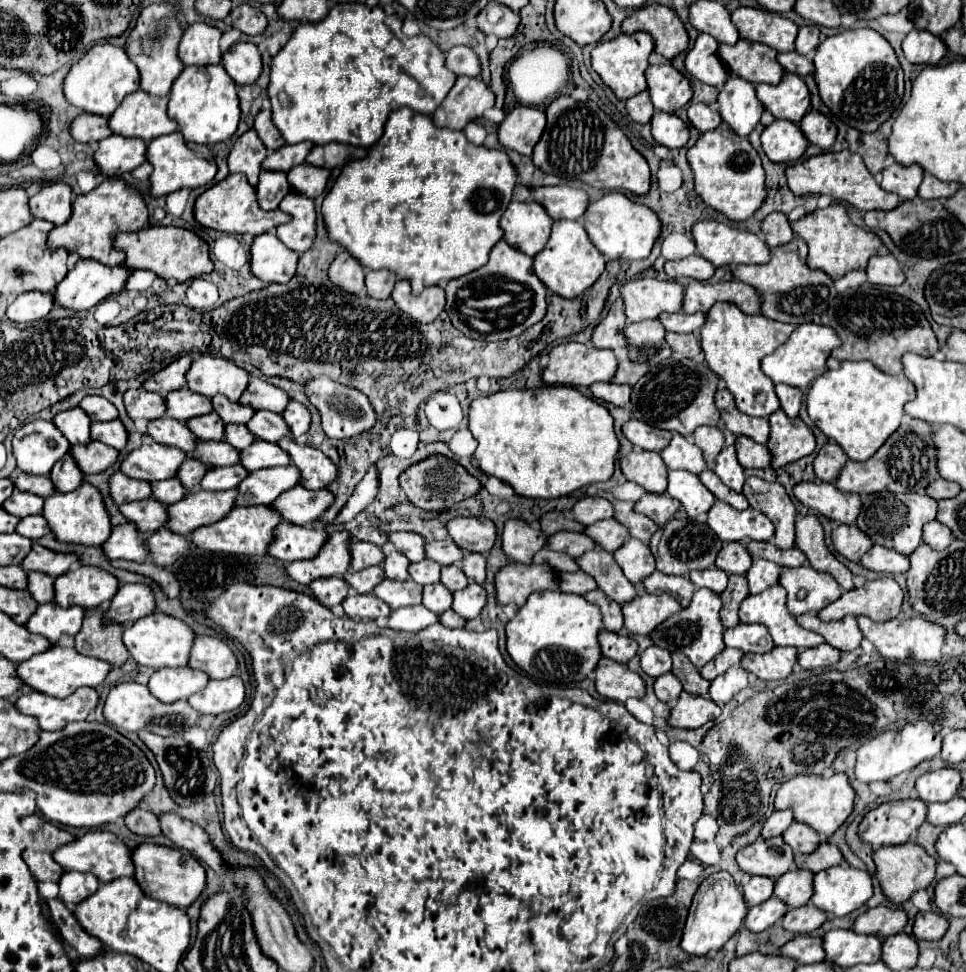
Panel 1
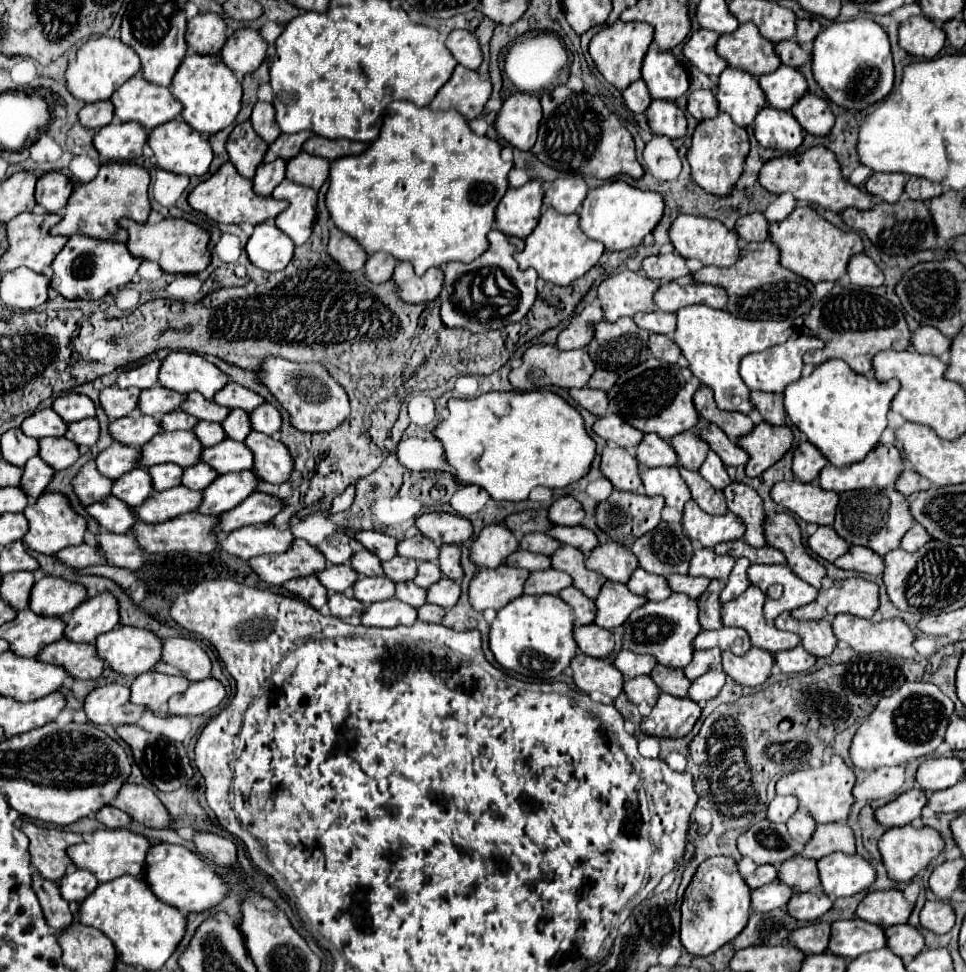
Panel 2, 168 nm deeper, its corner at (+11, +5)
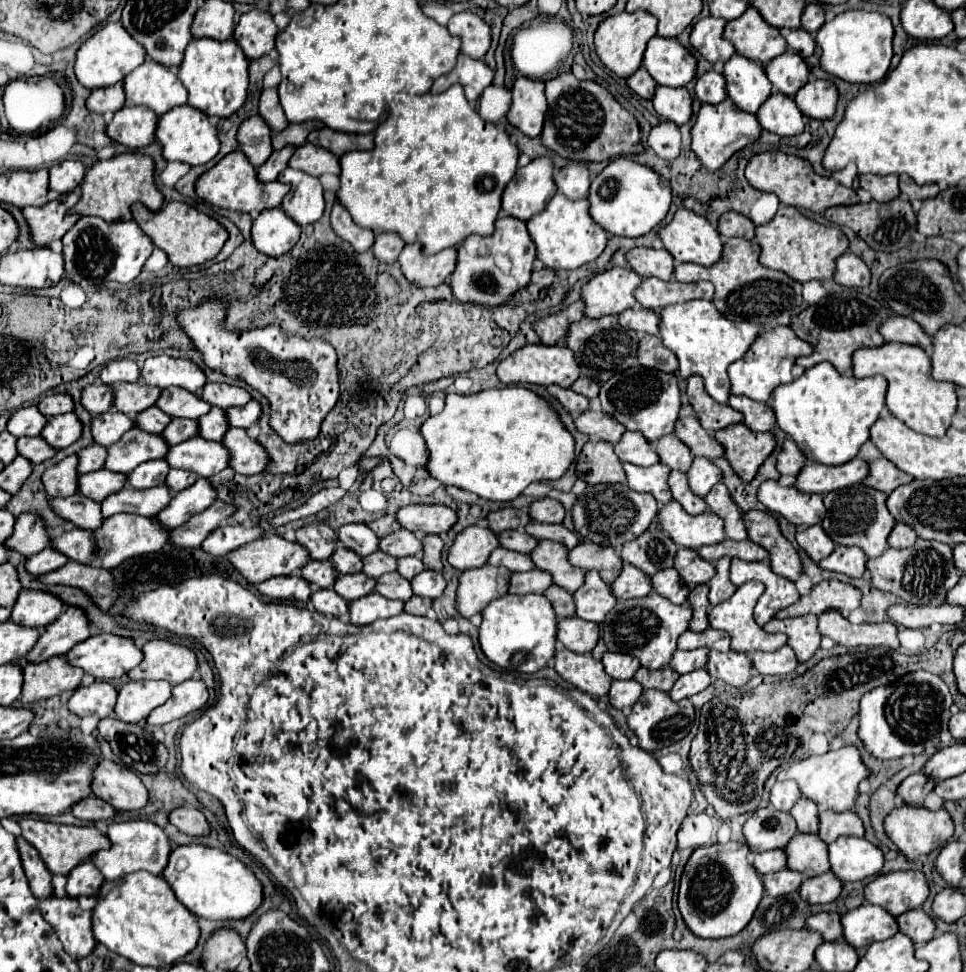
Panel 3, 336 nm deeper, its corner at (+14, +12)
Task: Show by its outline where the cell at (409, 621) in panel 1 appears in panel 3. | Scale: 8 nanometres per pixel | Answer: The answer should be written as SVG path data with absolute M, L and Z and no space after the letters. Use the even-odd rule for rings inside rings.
M372 592L372 594L348 604L350 618L352 618L350 622L356 626L366 626L378 618L390 618L390 616L400 614L402 606L404 606L404 602L400 602L400 600L388 600L388 598L382 598L380 594Z

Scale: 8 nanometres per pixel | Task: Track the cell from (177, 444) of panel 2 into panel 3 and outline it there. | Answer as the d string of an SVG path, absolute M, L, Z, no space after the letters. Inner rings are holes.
M132 428L108 448L104 468L110 472L128 474L142 462L164 458L166 450L168 446L162 442L160 434L148 434L144 430Z

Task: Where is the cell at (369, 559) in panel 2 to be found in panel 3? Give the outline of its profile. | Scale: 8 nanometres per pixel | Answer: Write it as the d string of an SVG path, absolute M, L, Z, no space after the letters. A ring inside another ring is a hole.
M336 548L330 556L330 562L338 574L356 574L362 570L362 558L346 548Z

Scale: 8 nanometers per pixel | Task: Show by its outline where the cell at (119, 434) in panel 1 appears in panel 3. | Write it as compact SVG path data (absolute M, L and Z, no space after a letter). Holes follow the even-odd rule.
M74 412L70 414L60 414L60 416L54 416L52 420L48 418L46 426L42 428L40 436L56 450L62 450L70 444L74 444L78 438L80 438L80 432L82 432L82 424L80 420L76 418Z

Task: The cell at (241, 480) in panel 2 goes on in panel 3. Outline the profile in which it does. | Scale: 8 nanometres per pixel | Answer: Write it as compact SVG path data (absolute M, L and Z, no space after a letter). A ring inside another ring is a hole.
M200 478L190 488L178 492L170 504L154 516L154 520L166 530L174 530L188 522L194 514L206 510L210 502L214 502L214 486L210 486L206 478Z

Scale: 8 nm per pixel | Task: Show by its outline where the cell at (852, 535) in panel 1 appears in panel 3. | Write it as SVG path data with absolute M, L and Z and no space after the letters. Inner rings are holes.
M814 524L810 528L804 528L796 534L796 542L798 546L814 560L820 562L822 558L826 558L832 550L834 550L834 542L830 542L830 538L826 538L826 532L822 530L820 524Z

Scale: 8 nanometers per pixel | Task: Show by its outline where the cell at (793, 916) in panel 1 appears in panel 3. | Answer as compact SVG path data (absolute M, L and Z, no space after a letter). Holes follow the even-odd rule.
M826 872L820 876L806 878L800 886L802 898L806 898L810 904L826 904L832 902L840 896L842 892L842 882L834 876L834 872Z

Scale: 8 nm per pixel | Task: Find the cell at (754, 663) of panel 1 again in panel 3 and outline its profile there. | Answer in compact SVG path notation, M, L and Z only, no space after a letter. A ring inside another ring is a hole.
M712 650L708 654L706 670L712 678L722 680L734 688L744 686L750 676L752 676L752 666L750 658L744 654L734 654L734 652L716 652Z

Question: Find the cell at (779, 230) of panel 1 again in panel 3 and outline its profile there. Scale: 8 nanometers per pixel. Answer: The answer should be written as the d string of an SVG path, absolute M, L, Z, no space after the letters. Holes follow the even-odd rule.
M724 212L720 218L718 218L718 232L726 238L732 238L732 236L740 236L740 238L746 238L746 240L752 240L754 238L754 224L738 214L738 212Z

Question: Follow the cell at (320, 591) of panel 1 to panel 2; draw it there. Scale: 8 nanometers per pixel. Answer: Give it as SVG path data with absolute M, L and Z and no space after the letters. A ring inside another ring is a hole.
M317 575L291 579L291 581L285 583L285 589L291 591L291 593L295 593L295 595L299 595L301 599L305 599L315 609L321 609L327 603L327 589L321 585L321 581L317 579Z

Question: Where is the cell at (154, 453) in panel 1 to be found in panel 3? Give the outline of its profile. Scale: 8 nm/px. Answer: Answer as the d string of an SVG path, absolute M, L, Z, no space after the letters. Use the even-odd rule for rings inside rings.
M86 446L82 448L78 454L78 472L80 474L86 474L86 472L94 472L94 470L100 470L102 468L102 462L106 460L106 448L102 446Z

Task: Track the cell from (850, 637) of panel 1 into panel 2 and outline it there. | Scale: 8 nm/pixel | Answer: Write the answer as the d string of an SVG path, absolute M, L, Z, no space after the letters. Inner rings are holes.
M789 611L781 613L775 619L775 627L783 631L797 633L803 641L801 645L813 653L815 657L827 657L837 645L837 637L831 629L831 619L817 619L817 621L799 621Z

